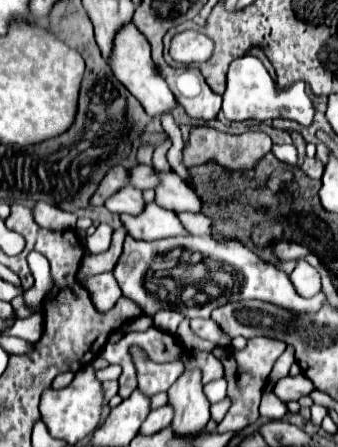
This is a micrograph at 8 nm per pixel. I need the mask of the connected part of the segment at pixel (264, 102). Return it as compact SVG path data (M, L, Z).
M243 54L241 58L231 62L231 68L227 72L227 90L223 94L223 112L227 120L249 120L255 118L259 122L273 120L273 118L289 118L303 126L309 126L313 122L313 104L305 94L303 82L293 82L287 88L277 88L273 78L269 76L267 68L261 64L261 60L253 54Z

